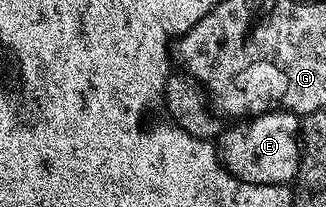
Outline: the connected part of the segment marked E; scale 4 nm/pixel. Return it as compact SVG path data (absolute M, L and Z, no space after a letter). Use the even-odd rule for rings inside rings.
M277 111L264 112L262 115L247 119L245 122L235 123L238 124L235 128L227 127L220 137L222 165L237 180L243 180L249 184L289 185L298 169L298 157L300 155L299 123L299 117L295 113Z

